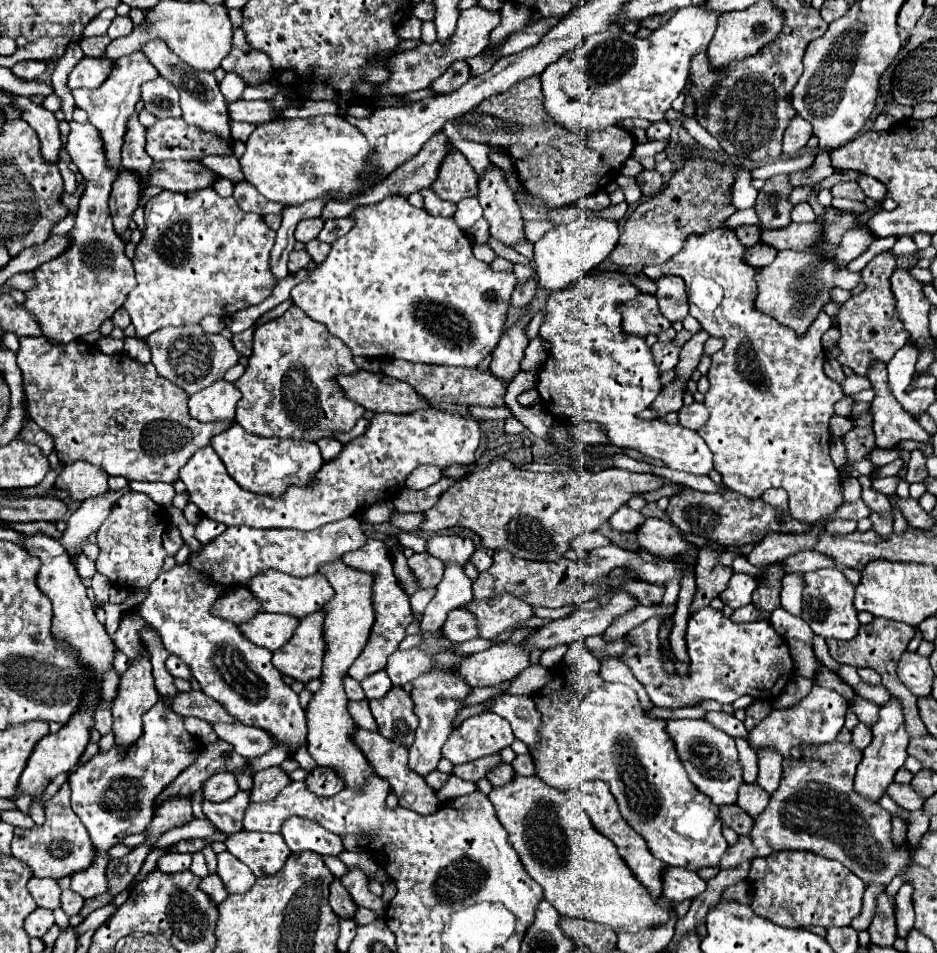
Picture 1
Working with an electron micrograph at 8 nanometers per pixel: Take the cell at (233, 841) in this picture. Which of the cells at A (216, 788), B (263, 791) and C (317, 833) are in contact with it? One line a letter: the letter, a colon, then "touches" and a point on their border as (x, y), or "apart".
A: apart
B: apart
C: touches (285, 842)

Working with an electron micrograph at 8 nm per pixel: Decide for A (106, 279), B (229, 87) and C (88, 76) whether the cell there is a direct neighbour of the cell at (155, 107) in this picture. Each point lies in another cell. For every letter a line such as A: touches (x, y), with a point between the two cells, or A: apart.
A: apart
B: apart
C: apart

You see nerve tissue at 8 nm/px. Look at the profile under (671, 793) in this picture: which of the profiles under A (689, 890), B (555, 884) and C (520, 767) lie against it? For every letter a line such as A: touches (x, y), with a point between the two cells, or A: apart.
A: touches (680, 867)
B: touches (544, 781)
C: touches (534, 764)

